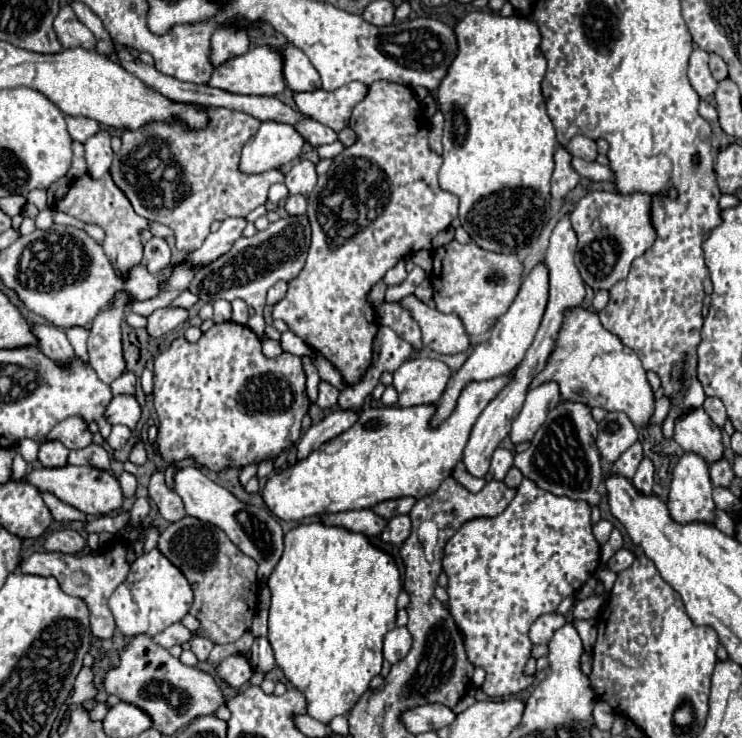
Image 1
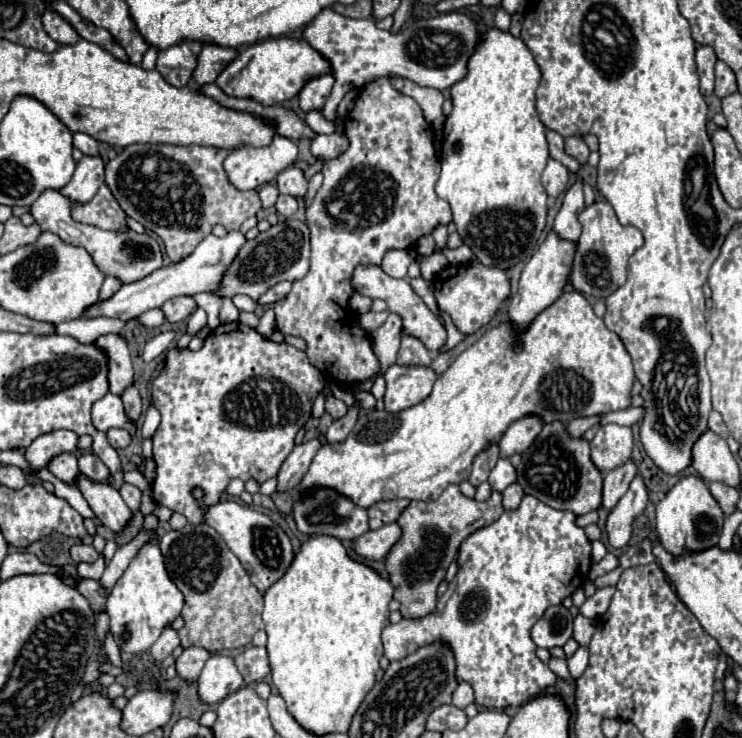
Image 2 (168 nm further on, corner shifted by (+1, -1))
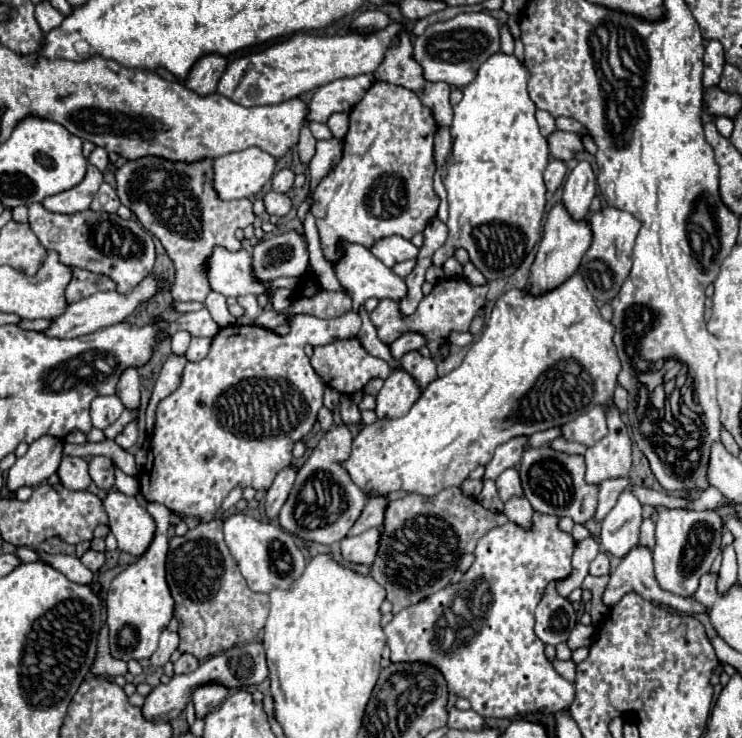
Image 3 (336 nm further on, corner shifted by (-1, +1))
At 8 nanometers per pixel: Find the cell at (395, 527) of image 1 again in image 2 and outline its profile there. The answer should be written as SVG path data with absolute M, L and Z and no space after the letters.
M388 523L376 531L366 531L364 535L356 537L352 543L352 549L356 555L370 559L370 561L382 561L390 547L400 539L400 527L396 523Z

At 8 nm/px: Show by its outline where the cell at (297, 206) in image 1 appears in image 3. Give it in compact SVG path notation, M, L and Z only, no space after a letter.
M270 191L264 197L264 205L266 205L266 211L270 215L276 215L276 217L284 217L292 209L290 197L284 195L284 193L276 193L276 191Z

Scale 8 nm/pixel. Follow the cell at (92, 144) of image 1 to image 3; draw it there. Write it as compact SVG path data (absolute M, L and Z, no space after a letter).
M88 165L88 171L86 171L86 177L82 179L82 183L78 183L76 187L68 189L68 191L62 191L62 193L56 193L56 195L44 199L42 205L56 213L86 211L86 209L90 209L92 197L98 191L98 187L102 185L102 181L104 181L102 171L94 165Z

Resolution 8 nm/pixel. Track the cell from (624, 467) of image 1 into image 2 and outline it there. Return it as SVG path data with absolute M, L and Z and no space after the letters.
M632 461L608 471L604 475L604 493L602 493L602 507L610 511L620 497L628 491L630 481L636 477L636 465Z

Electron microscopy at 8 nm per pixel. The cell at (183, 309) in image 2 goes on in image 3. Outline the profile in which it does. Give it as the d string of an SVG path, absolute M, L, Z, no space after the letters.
M162 157L130 159L116 169L116 193L120 203L126 205L138 221L160 239L168 257L176 267L176 281L172 287L174 301L204 301L210 285L204 277L204 261L212 253L214 245L222 245L230 251L240 249L240 241L234 237L236 229L254 223L250 199L222 201L214 191L214 167L212 159L200 159L192 163L168 161Z

